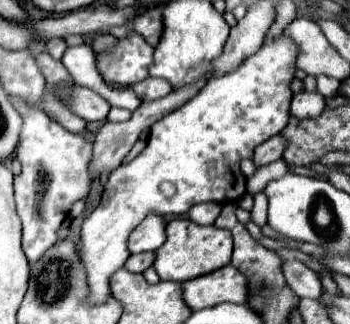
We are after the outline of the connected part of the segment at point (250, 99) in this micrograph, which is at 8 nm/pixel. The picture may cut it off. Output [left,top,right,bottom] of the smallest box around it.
[80,31,298,303]

